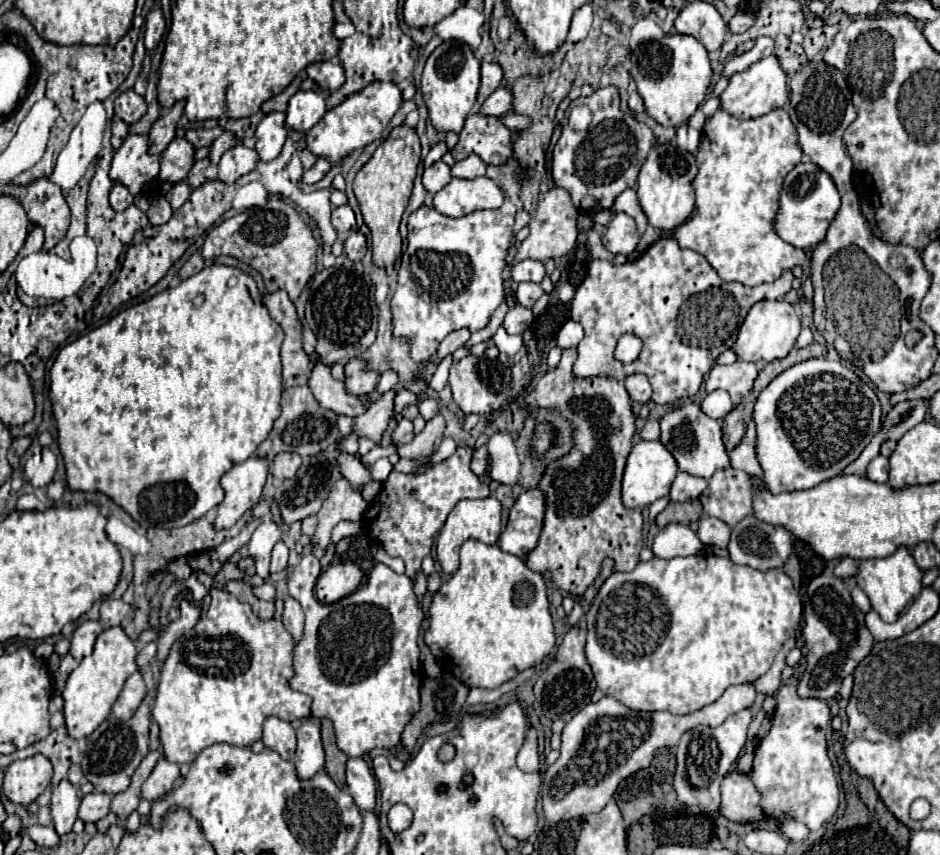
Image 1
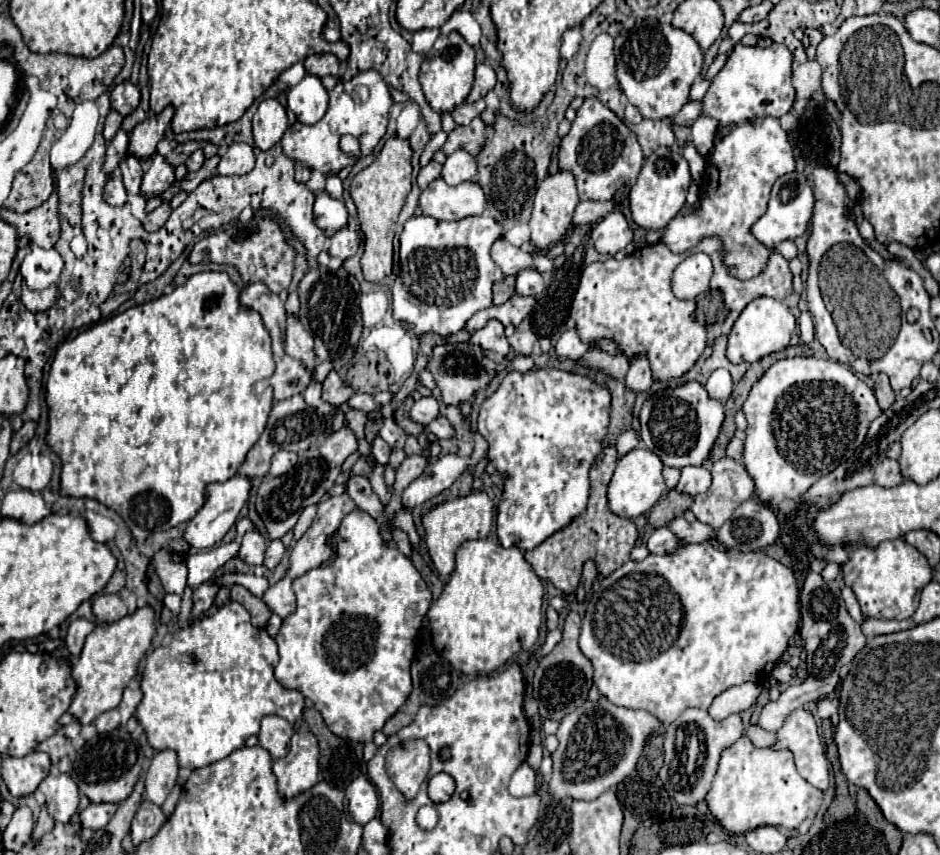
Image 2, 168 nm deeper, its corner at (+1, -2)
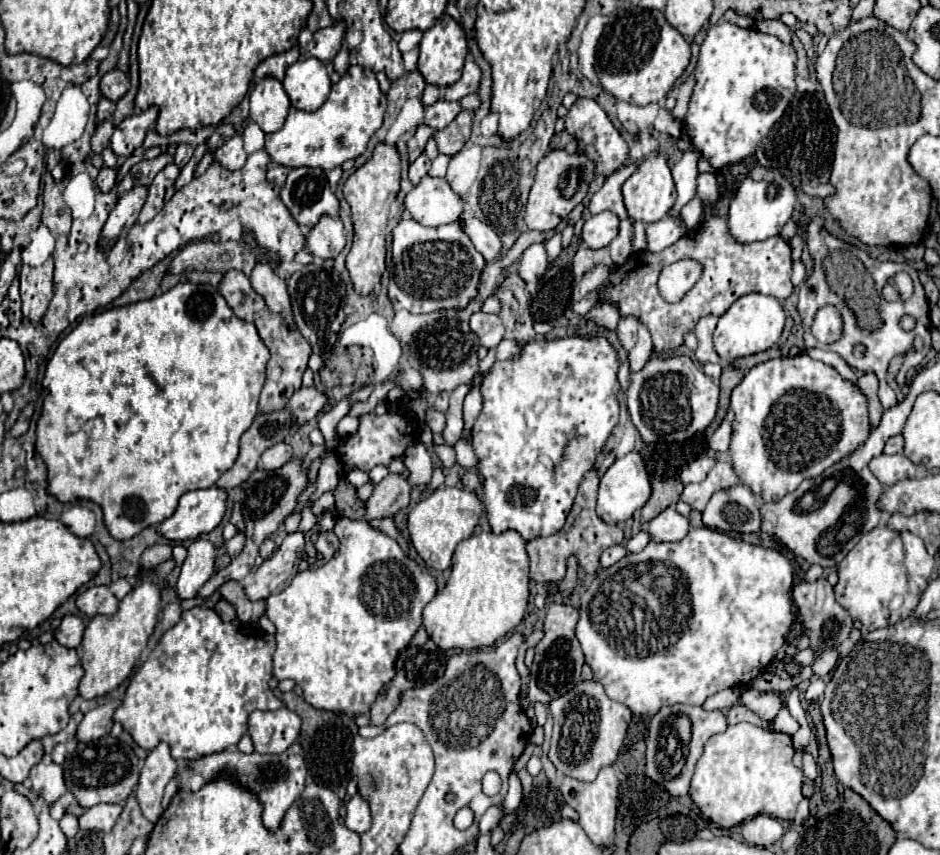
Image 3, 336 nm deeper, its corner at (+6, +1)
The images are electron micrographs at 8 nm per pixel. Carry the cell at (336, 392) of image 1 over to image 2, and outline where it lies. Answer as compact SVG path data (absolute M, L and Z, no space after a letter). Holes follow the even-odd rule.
M288 317L286 327L286 353L294 359L298 359L312 375L318 367L316 355L314 355L314 339L304 331L302 323L296 317Z

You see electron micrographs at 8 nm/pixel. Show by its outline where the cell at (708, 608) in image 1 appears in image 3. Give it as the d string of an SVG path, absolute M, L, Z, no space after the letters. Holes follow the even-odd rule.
M691 528L689 534L679 542L649 542L643 552L639 554L627 554L617 564L599 570L587 592L581 596L581 618L577 624L577 638L583 646L585 662L593 670L593 678L597 678L609 698L625 704L633 714L645 714L653 716L661 706L673 706L673 704L697 704L701 706L711 694L717 694L725 688L739 688L747 686L753 678L757 678L761 672L767 670L771 660L777 656L779 648L785 644L785 636L793 624L793 566L781 552L773 548L763 548L755 544L747 544L739 538L731 538L723 532L711 530L711 528Z

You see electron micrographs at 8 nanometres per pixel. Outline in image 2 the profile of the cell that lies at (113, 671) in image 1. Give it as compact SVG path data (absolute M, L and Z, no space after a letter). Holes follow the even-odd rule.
M150 607L136 609L136 613L122 617L116 623L98 623L86 637L84 649L72 667L72 679L76 683L76 695L68 713L82 725L90 725L108 709L114 709L128 681L138 673L138 663L146 655L154 637L154 611Z

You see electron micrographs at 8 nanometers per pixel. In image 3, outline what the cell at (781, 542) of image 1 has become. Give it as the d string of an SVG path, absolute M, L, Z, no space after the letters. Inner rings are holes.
M745 484L715 492L703 510L703 524L721 532L759 532L761 516L753 492Z

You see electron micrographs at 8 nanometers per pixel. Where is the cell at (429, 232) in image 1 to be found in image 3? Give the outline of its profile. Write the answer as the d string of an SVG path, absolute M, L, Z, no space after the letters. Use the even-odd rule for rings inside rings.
M409 216L393 228L393 278L389 282L389 298L395 310L409 310L413 314L429 314L441 308L465 308L477 294L479 274L485 258L469 242L469 236L457 222L425 228Z

